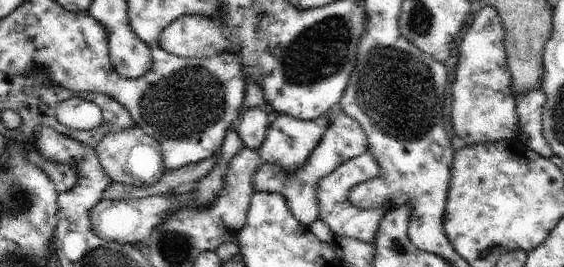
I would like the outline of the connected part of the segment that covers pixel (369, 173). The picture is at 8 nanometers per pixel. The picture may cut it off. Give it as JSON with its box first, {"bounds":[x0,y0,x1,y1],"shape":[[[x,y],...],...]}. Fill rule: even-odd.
{"bounds":[317,151,387,242],"shape":[[[367,151],[361,156],[344,162],[337,167],[337,170],[331,172],[329,176],[325,176],[317,184],[317,200],[319,200],[319,210],[321,210],[320,219],[335,234],[345,238],[353,238],[353,240],[361,240],[361,242],[374,242],[379,224],[387,212],[387,208],[385,206],[371,210],[359,208],[349,202],[349,192],[358,184],[377,178],[379,174],[381,174],[381,167],[377,159]]]}

